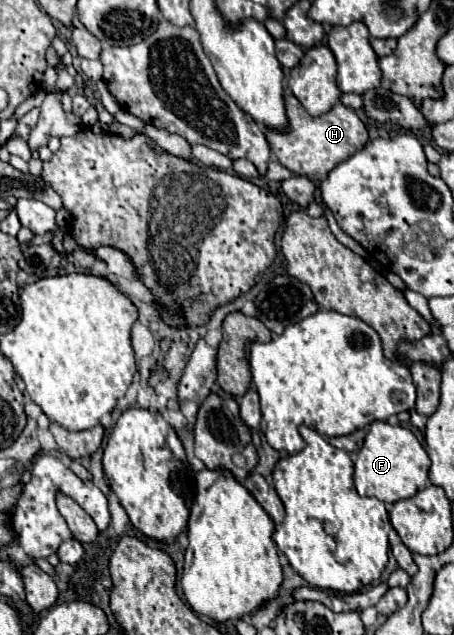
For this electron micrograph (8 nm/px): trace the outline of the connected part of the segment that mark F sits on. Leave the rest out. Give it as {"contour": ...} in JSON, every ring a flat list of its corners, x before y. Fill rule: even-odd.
{"contour":[[374,421,364,439,362,449,358,451,354,485,362,497,376,497,384,503,396,503,400,499,410,499,412,495,426,487,428,469,430,459,412,431,400,425]]}

